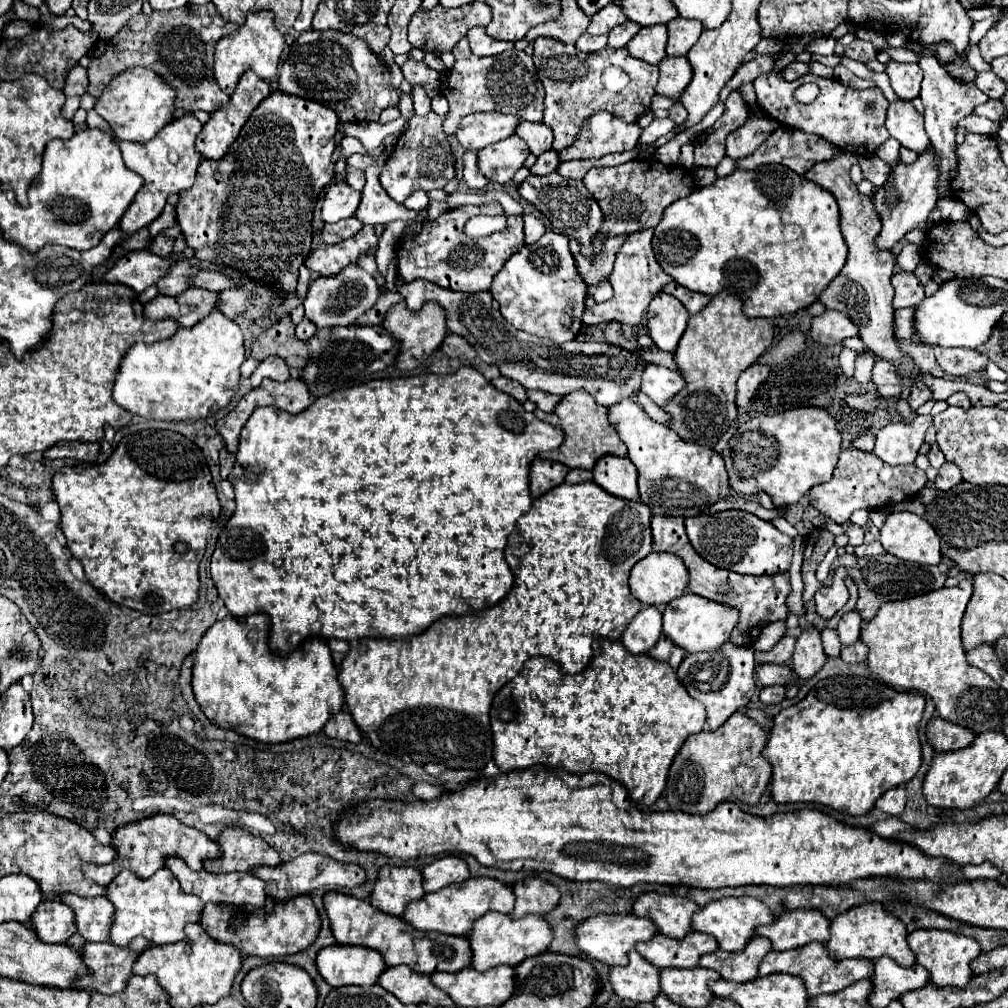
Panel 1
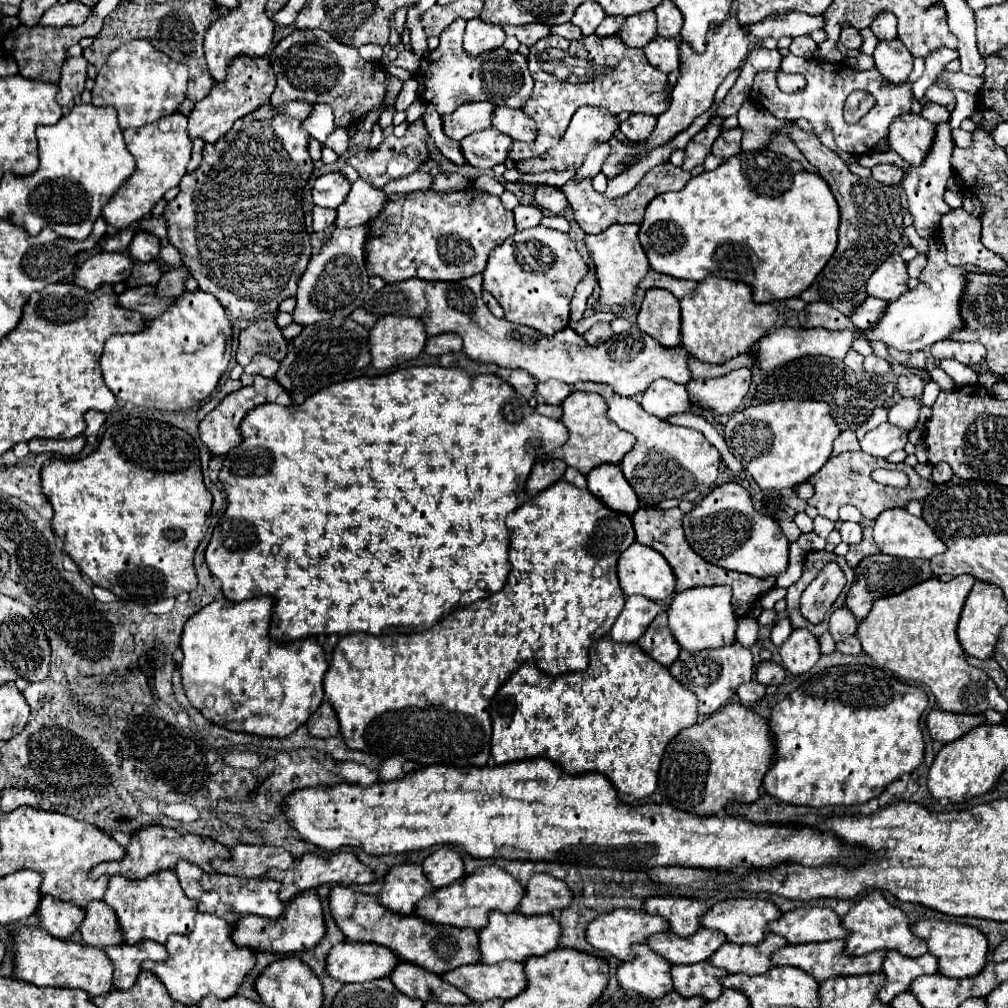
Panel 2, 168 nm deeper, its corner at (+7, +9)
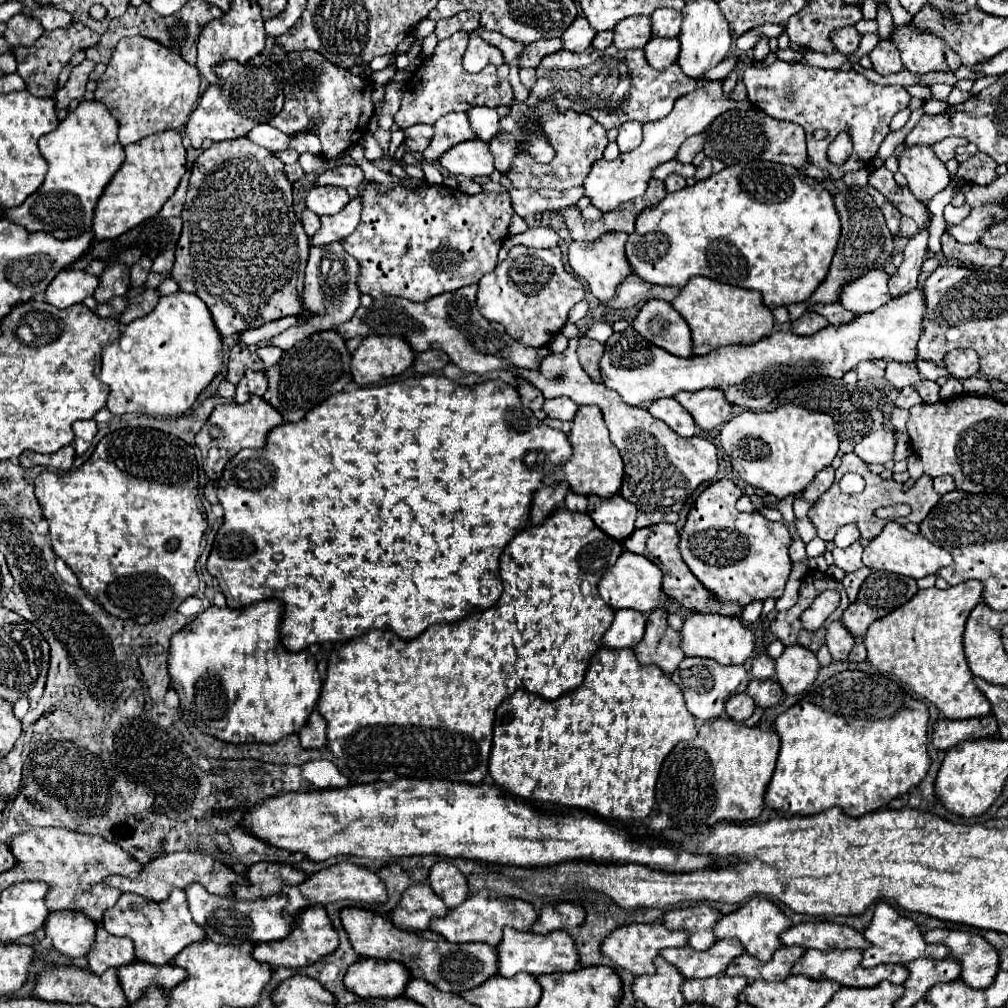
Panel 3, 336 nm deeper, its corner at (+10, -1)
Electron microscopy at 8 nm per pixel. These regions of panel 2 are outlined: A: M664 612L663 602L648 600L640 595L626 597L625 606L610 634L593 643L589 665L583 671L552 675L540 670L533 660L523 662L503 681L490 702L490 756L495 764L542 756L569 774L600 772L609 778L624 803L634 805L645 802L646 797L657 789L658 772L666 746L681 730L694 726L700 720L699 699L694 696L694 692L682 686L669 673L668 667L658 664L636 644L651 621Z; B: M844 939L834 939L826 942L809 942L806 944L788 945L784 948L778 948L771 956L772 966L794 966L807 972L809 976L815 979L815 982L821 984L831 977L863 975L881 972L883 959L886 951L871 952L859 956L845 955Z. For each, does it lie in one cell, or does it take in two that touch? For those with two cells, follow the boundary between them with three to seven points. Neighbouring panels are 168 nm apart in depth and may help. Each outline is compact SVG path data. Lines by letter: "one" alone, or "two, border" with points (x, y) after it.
A: two, border (608, 636), (617, 641), (635, 643)
B: one

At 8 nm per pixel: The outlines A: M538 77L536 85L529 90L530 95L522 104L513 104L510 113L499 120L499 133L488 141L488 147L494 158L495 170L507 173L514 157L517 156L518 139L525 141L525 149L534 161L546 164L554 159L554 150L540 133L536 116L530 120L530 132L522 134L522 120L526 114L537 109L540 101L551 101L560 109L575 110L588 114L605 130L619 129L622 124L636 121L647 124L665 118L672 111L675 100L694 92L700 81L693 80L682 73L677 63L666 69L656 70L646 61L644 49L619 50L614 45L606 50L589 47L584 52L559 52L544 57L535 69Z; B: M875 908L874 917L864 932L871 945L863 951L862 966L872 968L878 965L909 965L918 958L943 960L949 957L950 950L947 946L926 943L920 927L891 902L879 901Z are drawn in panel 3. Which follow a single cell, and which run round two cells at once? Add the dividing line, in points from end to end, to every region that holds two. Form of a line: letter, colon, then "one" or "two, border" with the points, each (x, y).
A: one
B: one

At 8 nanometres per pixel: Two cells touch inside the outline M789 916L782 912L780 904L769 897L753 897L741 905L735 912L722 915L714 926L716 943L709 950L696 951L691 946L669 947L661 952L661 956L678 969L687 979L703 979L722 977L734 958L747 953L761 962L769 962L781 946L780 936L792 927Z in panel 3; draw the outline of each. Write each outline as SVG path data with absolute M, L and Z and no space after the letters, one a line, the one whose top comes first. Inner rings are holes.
M759 896L745 901L735 912L722 915L713 931L716 939L736 938L746 949L747 954L755 956L761 962L769 962L776 951L783 946L780 936L792 925L792 920L782 912L780 904L769 897Z
M736 938L717 939L709 950L696 951L691 946L669 947L661 956L678 969L687 979L722 977L734 958L742 956L746 949Z

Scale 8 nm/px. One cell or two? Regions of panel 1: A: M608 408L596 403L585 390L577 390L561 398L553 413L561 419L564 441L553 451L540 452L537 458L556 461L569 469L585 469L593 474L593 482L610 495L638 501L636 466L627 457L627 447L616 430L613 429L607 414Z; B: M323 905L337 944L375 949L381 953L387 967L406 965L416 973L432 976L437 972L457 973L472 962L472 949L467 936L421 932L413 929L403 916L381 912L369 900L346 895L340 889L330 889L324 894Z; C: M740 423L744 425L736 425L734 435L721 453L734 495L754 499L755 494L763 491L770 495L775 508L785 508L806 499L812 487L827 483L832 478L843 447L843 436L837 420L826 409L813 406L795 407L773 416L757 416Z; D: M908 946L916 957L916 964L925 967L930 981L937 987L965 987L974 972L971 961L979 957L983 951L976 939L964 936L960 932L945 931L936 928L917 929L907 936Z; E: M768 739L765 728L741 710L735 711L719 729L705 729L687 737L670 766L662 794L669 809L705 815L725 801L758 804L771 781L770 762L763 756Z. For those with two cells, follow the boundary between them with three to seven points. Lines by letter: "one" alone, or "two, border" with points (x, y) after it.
A: two, border (626, 456), (604, 455), (595, 464), (591, 472)
B: one
C: one
D: one
E: one

